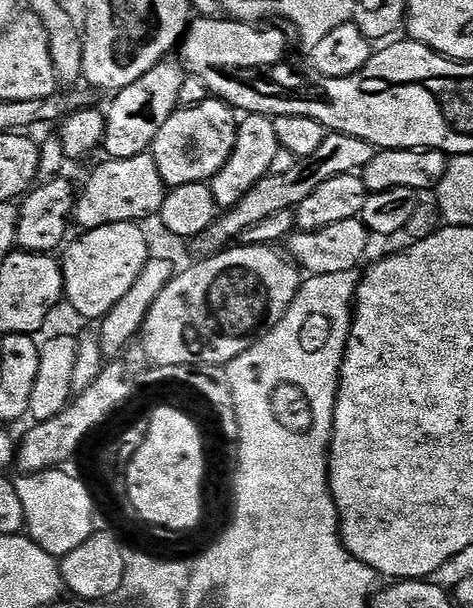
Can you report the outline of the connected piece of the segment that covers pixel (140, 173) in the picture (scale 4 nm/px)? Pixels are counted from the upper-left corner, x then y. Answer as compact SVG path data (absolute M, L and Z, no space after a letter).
M147 151L132 159L106 159L94 169L86 181L86 197L79 196L73 220L79 230L104 227L112 223L145 222L145 217L161 214L168 187L162 182L160 167L156 167L153 152Z

